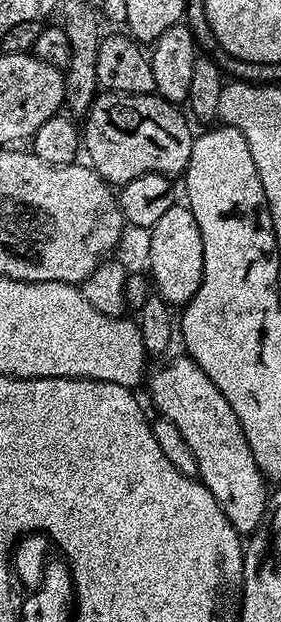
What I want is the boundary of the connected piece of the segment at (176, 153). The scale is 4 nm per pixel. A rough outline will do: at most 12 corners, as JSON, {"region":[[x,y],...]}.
{"region":[[99,92],[80,129],[114,187],[185,174],[195,134],[154,93]]}

